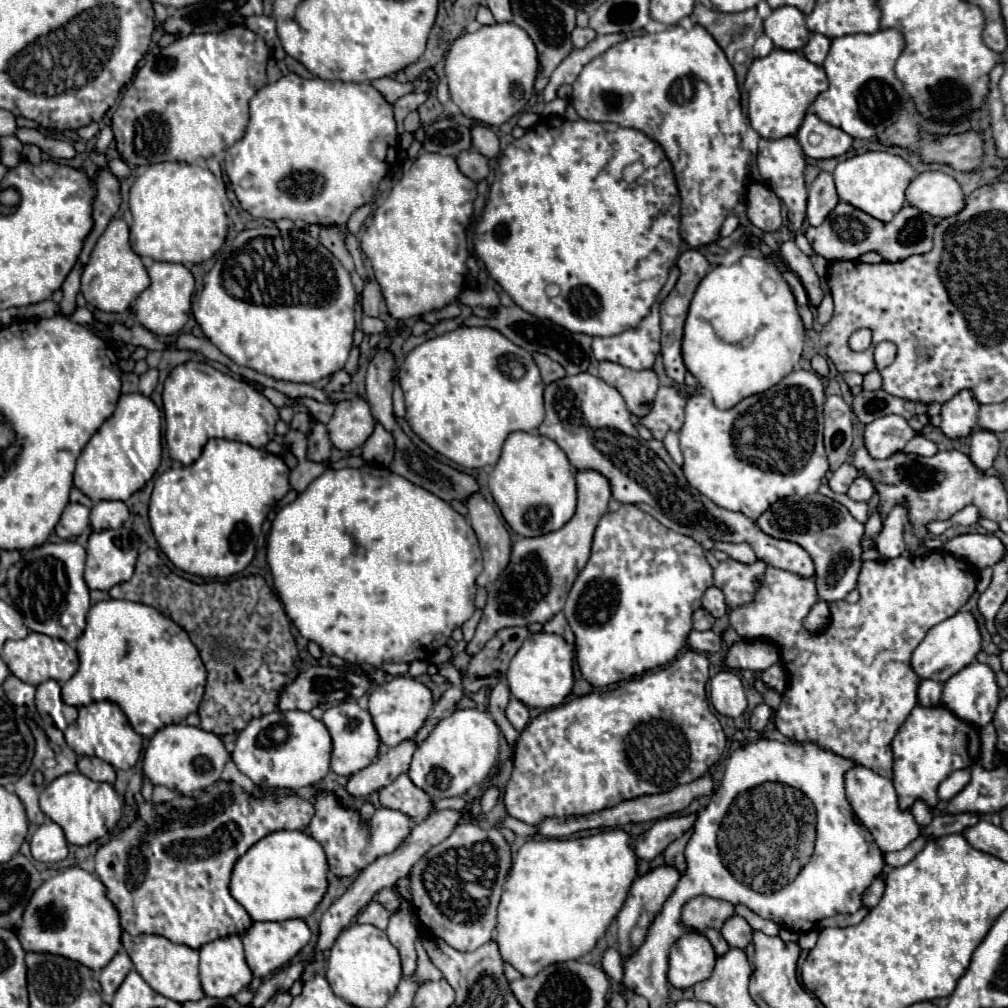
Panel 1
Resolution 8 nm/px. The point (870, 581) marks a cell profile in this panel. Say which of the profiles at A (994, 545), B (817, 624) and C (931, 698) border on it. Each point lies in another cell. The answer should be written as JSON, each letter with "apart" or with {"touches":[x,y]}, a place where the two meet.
{"A":{"touches":[960,557]},"B":{"touches":[821,628]},"C":{"touches":[917,691]}}

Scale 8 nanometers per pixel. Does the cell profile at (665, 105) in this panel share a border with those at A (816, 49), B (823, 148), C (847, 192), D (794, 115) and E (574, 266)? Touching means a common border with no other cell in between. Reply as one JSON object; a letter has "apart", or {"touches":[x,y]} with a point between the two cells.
{"A":"apart","B":"apart","C":"apart","D":{"touches":[747,117]},"E":{"touches":[664,154]}}

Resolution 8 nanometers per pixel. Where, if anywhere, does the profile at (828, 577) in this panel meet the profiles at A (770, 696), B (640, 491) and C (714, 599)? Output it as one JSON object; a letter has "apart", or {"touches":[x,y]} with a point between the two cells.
{"A":"apart","B":{"touches":[788,540]},"C":"apart"}

